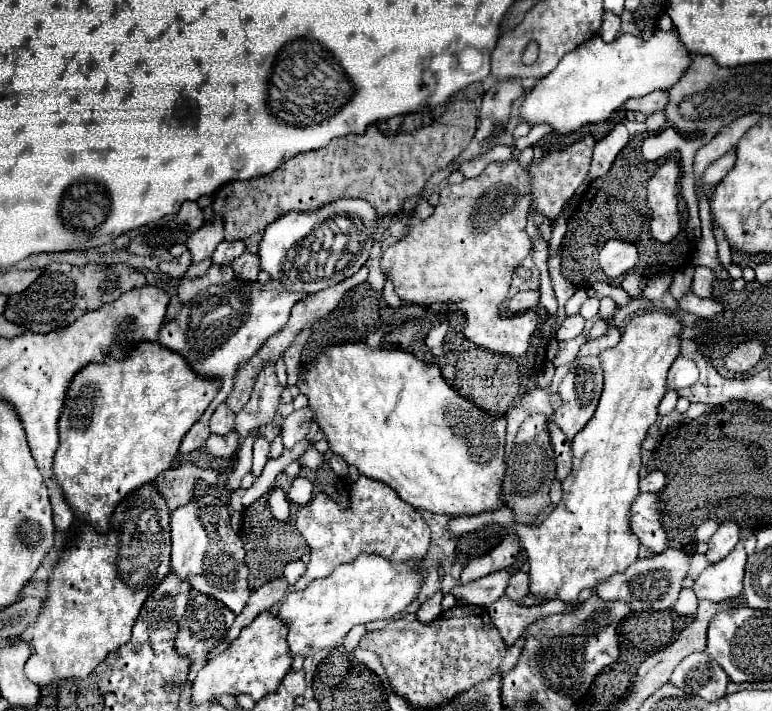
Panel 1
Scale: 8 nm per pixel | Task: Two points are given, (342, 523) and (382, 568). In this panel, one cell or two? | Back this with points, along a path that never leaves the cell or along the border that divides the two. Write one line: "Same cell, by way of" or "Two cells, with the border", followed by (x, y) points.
Two cells, with the border (333, 573), (335, 568), (338, 568), (341, 564), (351, 563), (362, 553), (380, 554), (388, 558), (393, 564), (411, 563), (414, 561), (421, 563)

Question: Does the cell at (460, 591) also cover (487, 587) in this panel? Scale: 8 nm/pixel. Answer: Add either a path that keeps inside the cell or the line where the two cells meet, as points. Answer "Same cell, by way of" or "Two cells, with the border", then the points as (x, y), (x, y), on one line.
Same cell, by way of (475, 586)

